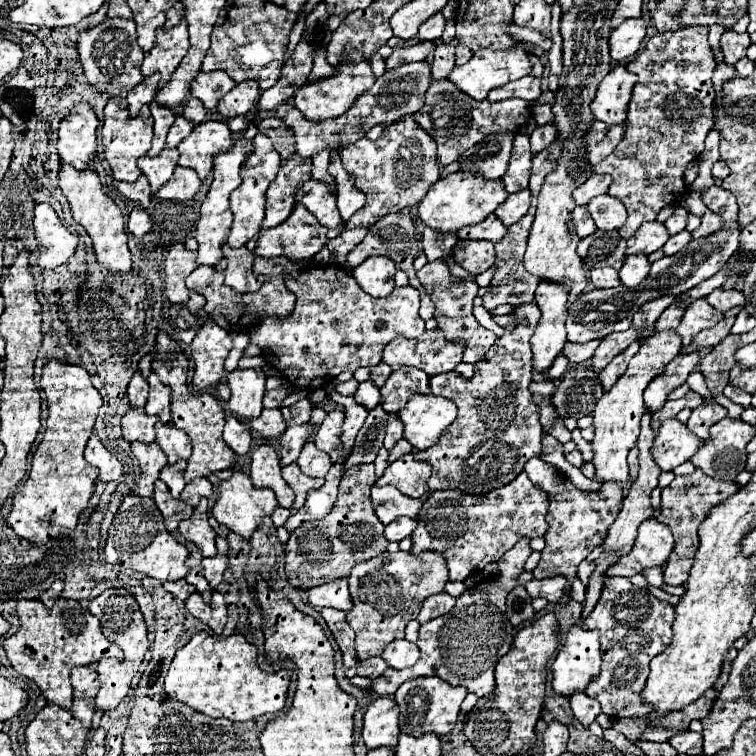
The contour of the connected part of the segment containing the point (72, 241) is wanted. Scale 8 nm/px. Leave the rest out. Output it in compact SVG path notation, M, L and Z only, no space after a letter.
M35 204L33 214L35 214L33 220L35 238L41 250L37 266L43 270L53 270L73 256L79 240L59 222L57 212L49 204Z

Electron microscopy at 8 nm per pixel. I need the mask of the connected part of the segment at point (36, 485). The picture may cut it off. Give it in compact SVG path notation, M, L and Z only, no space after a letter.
M49 360L43 366L39 384L49 404L47 430L33 456L27 482L23 482L13 496L13 508L7 518L7 524L15 534L33 544L45 544L49 538L69 536L79 514L87 506L99 470L83 458L83 450L91 438L97 412L103 404L89 372L77 364Z

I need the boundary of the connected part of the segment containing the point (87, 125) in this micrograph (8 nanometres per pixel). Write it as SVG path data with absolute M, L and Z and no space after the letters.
M81 102L81 104L73 106L71 114L67 118L63 118L61 128L59 128L57 150L59 150L61 162L67 166L73 166L77 170L87 170L91 166L93 158L97 156L97 128L99 128L99 120L89 104Z

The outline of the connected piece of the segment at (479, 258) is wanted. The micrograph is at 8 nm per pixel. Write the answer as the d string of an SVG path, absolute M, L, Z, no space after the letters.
M457 240L453 258L471 274L481 274L495 262L495 244L487 240Z

